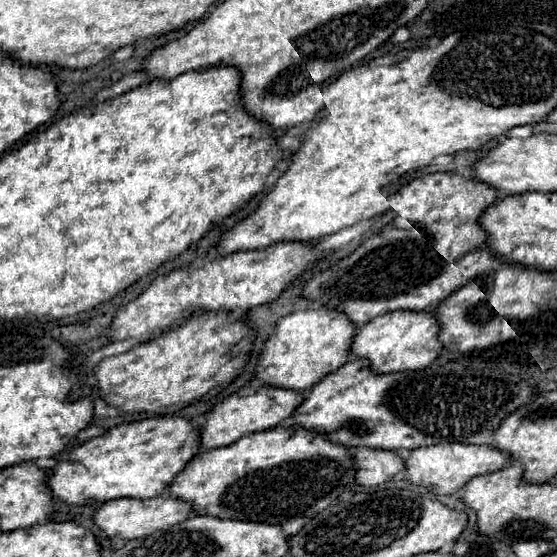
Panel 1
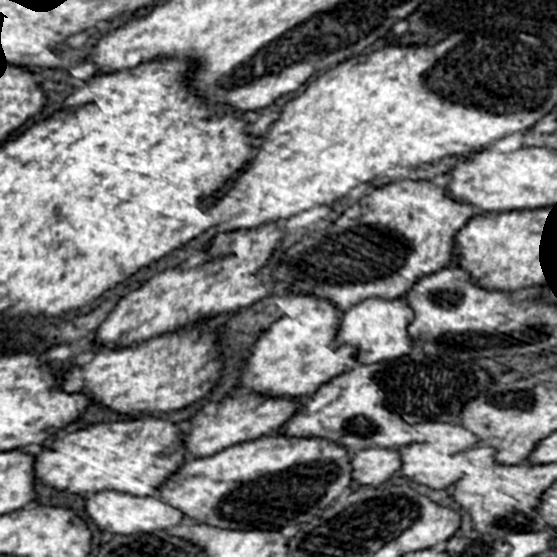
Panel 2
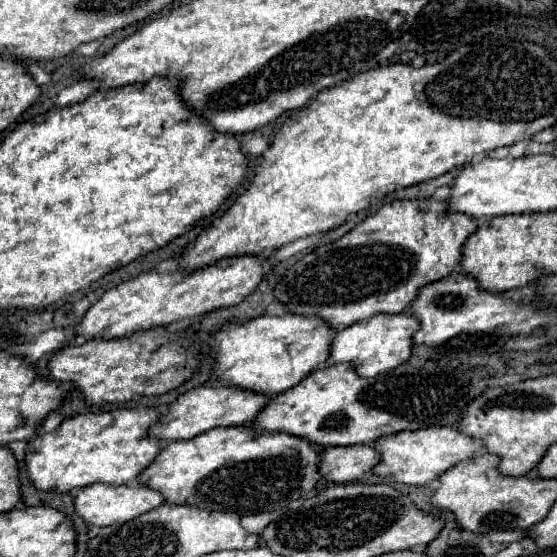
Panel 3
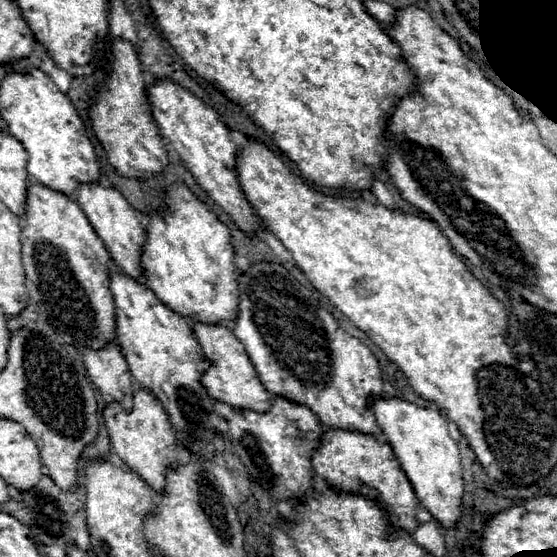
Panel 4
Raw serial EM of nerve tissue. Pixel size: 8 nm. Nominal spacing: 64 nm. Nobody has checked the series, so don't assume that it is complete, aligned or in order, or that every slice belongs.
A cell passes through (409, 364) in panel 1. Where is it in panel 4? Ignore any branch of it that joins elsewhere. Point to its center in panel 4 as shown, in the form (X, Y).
(231, 378)

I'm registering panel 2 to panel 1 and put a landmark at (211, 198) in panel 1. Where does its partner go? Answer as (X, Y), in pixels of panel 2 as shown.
(203, 173)

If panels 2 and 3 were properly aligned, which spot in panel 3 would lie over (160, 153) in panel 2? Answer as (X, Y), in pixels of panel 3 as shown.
(170, 169)

